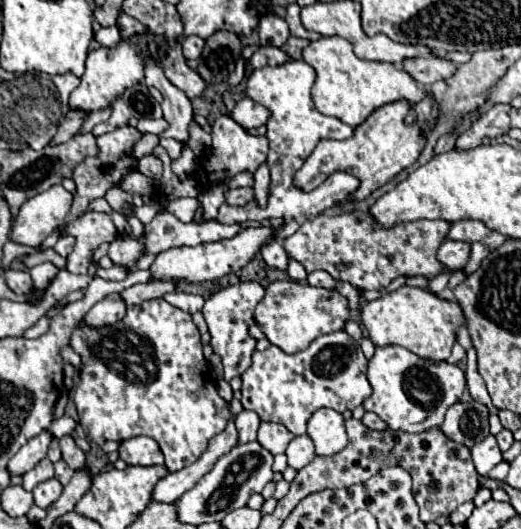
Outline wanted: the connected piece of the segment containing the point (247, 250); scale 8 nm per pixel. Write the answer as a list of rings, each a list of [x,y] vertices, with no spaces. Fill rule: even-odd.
[[[250,227],[250,229],[242,229],[240,235],[234,235],[232,239],[220,239],[216,243],[200,243],[196,247],[172,247],[156,255],[154,263],[150,265],[152,279],[154,281],[188,281],[188,283],[220,279],[228,273],[236,273],[248,261],[252,261],[256,253],[260,251],[260,247],[272,241],[276,233],[278,229],[274,227],[254,227],[254,229]]]

